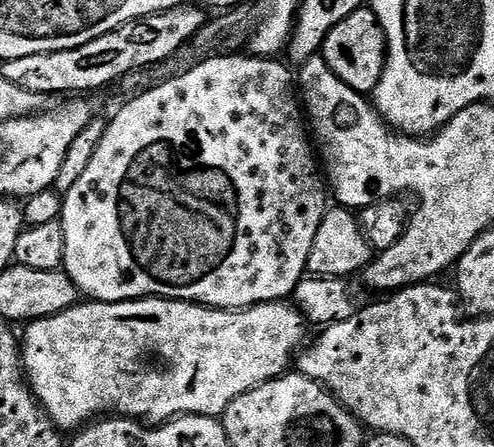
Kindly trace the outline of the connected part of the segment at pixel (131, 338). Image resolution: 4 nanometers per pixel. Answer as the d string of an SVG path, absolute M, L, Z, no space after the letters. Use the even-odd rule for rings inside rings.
M144 298L142 300L123 300L119 304L104 304L102 302L76 302L71 308L66 308L61 314L53 314L44 320L33 320L26 325L27 333L21 336L21 363L25 373L25 379L31 385L31 393L35 395L39 401L40 408L47 412L47 416L55 423L55 427L60 430L66 428L75 428L79 430L88 422L94 421L96 418L130 418L136 422L166 422L172 418L219 418L222 417L223 411L231 405L235 399L241 394L245 394L254 388L260 388L262 384L268 384L271 380L277 380L280 376L288 371L287 368L292 367L293 357L304 347L303 339L309 331L308 325L305 323L303 316L299 313L298 308L287 302L276 302L274 304L254 304L252 308L241 308L238 310L228 310L226 308L209 308L202 304L193 304L185 300L165 300L162 298Z

